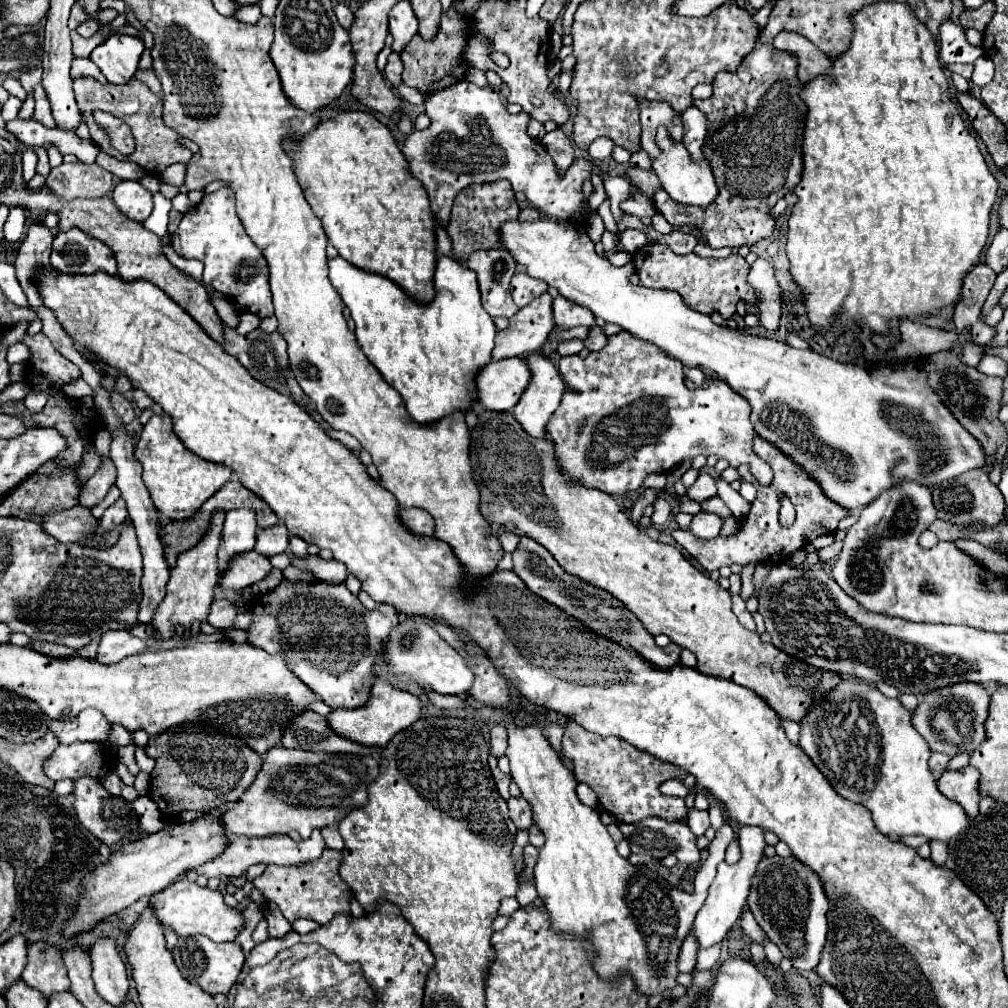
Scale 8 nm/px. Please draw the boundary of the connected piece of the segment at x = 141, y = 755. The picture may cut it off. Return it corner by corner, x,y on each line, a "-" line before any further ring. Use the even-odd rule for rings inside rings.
137,747
135,750
135,759
140,770
151,774
154,769
155,761
147,756
144,748

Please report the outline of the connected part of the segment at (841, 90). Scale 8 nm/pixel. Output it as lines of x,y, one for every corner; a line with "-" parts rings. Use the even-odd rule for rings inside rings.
879,2
863,8
853,16
855,32
851,40
851,48
845,56
833,62
833,74
815,78
815,82
807,84
801,92
805,104
809,106
807,126
803,134
803,174
801,182
795,186
795,194
799,202
793,206
789,216
789,236
787,236
787,258
791,264
791,276
795,284
803,292
803,304
807,308
807,318
811,324
817,324
825,330
845,332
845,328
859,324
869,328
871,334
889,334
889,322
901,318
923,318
933,316
939,310
955,308
961,300
963,278
969,268
981,262
981,254
989,236
989,218
991,208
997,200
999,182
989,172
985,158
969,134
959,108
949,98
949,84
939,64
937,44
927,32
927,28
913,16
913,12
905,4
897,2

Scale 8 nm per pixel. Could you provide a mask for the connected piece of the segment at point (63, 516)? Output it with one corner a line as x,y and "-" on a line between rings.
77,504
63,512
45,514
41,518
41,526
59,542
79,542
97,528
97,520
91,516
89,508

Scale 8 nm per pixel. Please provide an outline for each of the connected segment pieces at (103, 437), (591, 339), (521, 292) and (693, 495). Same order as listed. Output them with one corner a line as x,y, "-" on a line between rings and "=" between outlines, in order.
98,428
94,431
93,442
99,456
109,456
111,435
105,428
=
599,326
591,328
589,334
587,334
587,338
583,340
583,344
585,344
587,350
599,350
599,348
605,346
605,342
607,342
607,336
603,334
603,330
=
517,272
511,280
511,296
519,308
527,306
531,300
535,300
545,292
547,292
547,284
539,280
531,280
531,276
527,276
525,272
=
699,474
697,482
687,490
687,496
695,502
703,502
703,500
709,500
713,498
717,492
715,488
715,478
711,478
709,474

